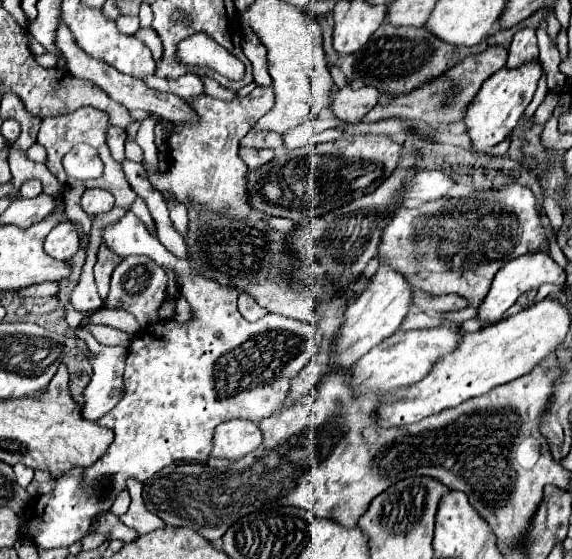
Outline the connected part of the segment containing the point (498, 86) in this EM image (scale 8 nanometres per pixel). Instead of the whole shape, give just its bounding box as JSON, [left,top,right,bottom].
[464,59,542,151]

